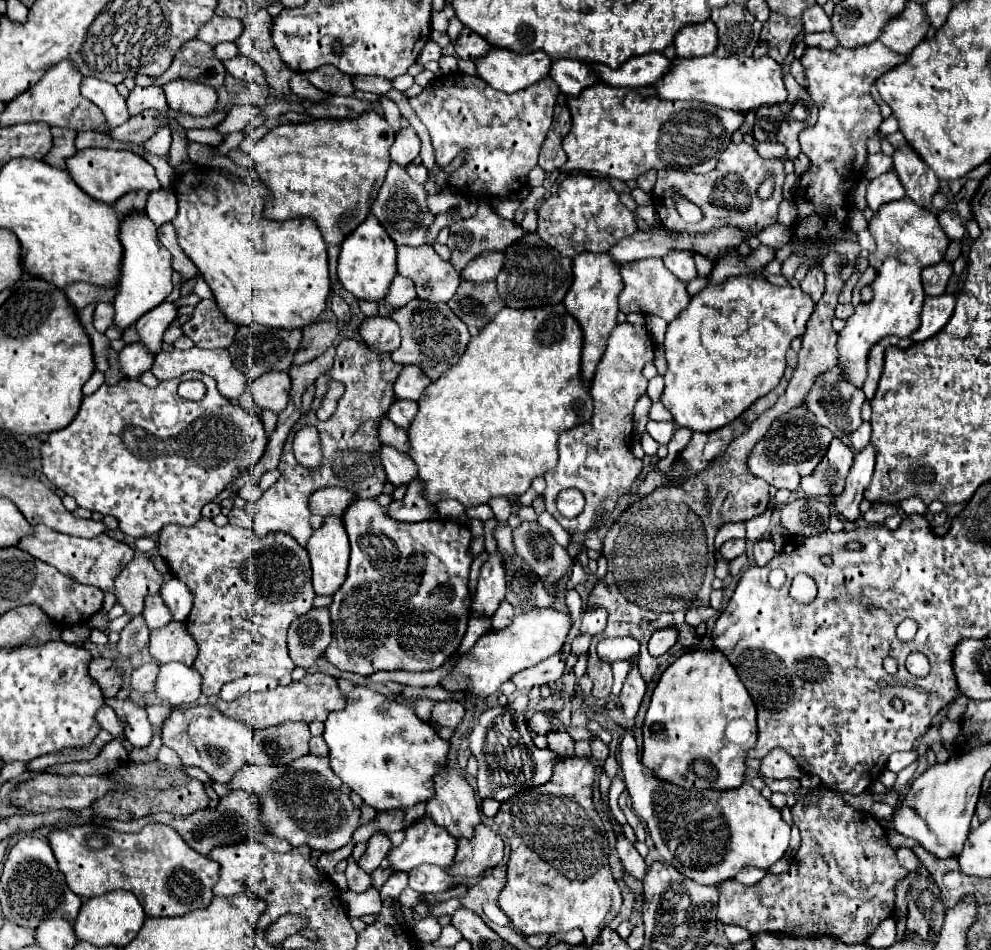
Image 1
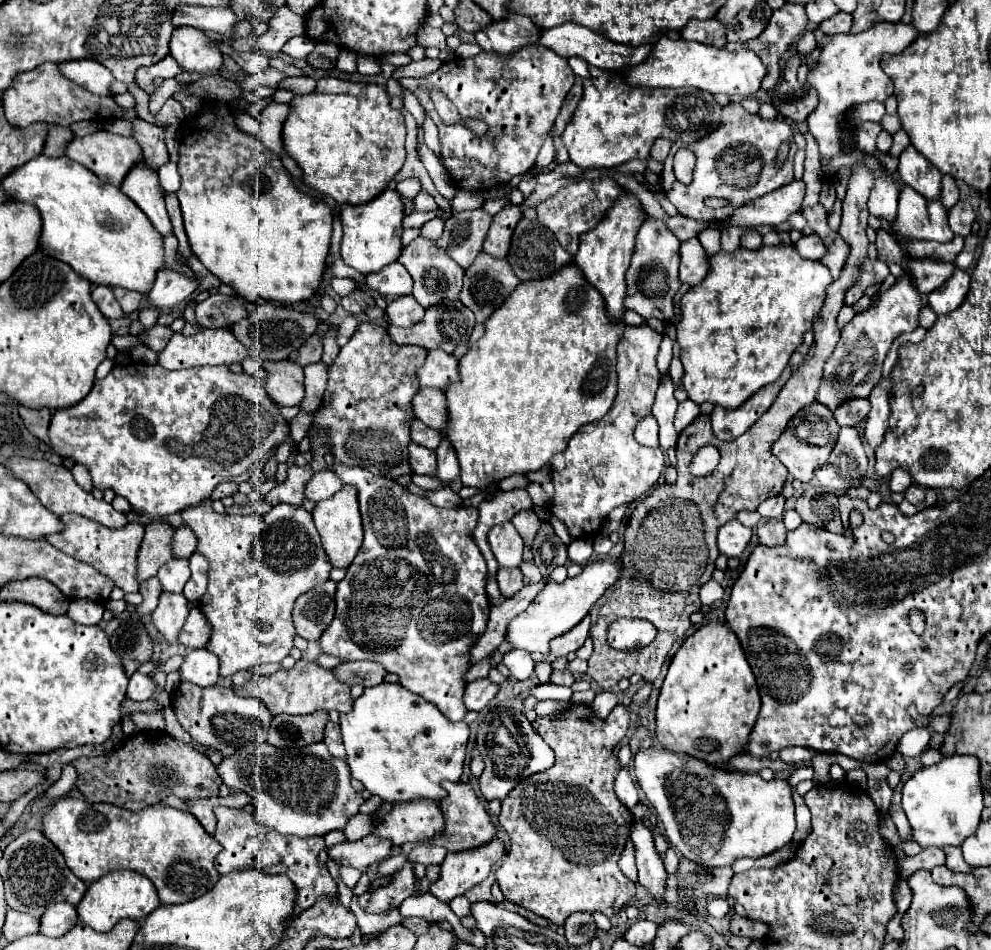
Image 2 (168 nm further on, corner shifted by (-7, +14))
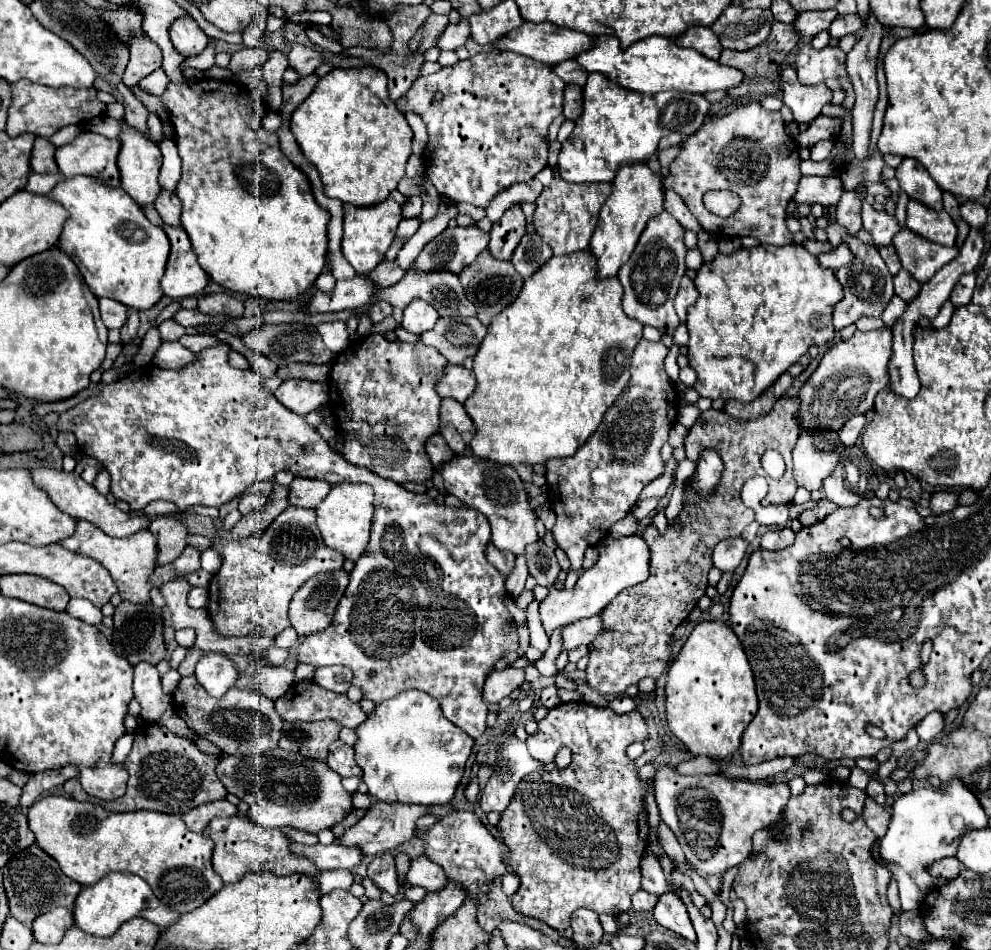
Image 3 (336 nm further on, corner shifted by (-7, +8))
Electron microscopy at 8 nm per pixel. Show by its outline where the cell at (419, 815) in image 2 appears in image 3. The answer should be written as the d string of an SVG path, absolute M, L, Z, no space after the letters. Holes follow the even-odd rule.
M375 804L369 808L369 812L351 828L343 832L341 838L337 838L337 844L343 846L357 846L365 856L377 856L381 852L393 850L399 844L407 842L415 834L415 822L425 816L425 808L419 804Z

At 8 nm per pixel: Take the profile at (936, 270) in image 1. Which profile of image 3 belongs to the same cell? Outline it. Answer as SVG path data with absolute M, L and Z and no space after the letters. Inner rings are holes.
M903 270L897 276L893 276L893 286L895 294L905 302L911 302L919 294L919 284L915 284L915 280L911 280L911 276L907 276L907 272Z

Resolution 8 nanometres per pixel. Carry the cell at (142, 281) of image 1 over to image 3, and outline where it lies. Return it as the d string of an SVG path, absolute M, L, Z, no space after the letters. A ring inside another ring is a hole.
M121 124L121 134L119 134L121 150L117 156L117 166L121 172L121 188L141 206L155 202L155 198L161 192L161 186L157 182L159 168L161 168L161 150L155 142L151 142L143 132L131 128L129 124Z

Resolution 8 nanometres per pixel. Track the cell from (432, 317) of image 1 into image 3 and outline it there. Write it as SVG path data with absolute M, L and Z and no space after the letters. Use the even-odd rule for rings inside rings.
M439 318L439 324L435 324L433 330L421 334L421 342L427 346L433 346L439 350L451 364L463 364L465 358L471 358L477 354L483 338L487 334L487 326L481 324L477 318Z

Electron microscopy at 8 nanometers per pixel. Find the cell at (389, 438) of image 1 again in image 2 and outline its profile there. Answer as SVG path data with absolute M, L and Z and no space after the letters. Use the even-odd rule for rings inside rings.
M413 420L413 424L411 424L411 440L415 444L421 444L421 446L429 448L429 450L435 450L439 446L439 442L441 442L439 432L425 426L421 420Z

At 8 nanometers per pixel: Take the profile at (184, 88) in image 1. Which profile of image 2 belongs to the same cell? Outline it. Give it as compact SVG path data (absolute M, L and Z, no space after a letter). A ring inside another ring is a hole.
M191 26L175 30L171 38L171 56L177 60L183 72L215 76L223 68L221 52L207 42L207 36L201 30Z

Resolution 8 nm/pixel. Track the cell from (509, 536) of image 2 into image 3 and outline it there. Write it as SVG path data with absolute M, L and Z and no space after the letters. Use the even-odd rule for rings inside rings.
M461 454L455 460L447 462L441 472L449 494L457 496L469 508L475 508L487 516L491 524L491 542L499 550L509 550L515 556L519 556L525 552L529 544L537 540L537 514L529 506L529 496L525 496L527 492L513 466L503 466L493 460L477 458L473 454Z

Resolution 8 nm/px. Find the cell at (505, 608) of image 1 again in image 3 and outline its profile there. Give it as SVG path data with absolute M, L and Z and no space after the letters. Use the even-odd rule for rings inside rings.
M489 542L485 554L487 554L487 560L489 560L495 568L499 568L503 574L511 574L513 564L515 564L515 556L513 556L513 552L499 550L499 548L495 548L495 544Z

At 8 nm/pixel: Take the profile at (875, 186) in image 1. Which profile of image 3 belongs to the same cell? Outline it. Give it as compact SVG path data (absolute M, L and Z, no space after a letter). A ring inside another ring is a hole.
M863 206L863 228L871 234L873 244L877 248L889 246L895 232L899 232L899 224L895 216L885 214L883 210L875 210L873 206Z

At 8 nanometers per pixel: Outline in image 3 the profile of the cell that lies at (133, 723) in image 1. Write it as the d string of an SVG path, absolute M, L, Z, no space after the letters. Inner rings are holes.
M141 662L135 666L135 682L133 682L135 698L141 704L141 718L147 722L155 722L163 712L171 708L171 696L163 694L161 678L153 664Z

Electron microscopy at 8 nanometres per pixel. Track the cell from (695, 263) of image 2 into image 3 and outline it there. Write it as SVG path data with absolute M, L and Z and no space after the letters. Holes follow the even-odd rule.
M683 276L681 288L679 288L677 296L675 296L675 310L677 310L677 316L681 318L681 322L687 320L687 308L695 304L697 296L699 296L699 292L697 292L693 280L689 280L687 276Z

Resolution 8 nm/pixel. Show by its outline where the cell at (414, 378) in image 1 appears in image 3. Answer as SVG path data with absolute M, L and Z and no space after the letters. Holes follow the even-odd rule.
M447 364L443 380L439 380L437 384L437 392L443 398L453 398L457 402L463 402L475 392L475 374L471 370L465 370L463 366Z

